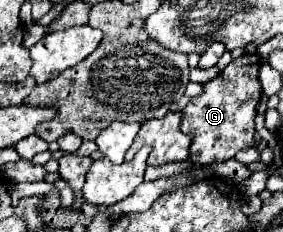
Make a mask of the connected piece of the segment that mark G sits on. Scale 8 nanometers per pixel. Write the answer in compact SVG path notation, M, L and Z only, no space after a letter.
M243 55L233 59L223 73L219 73L213 81L205 83L205 93L199 97L191 97L187 107L183 109L181 131L193 135L191 143L191 163L209 165L215 161L227 161L235 157L237 151L249 149L255 145L255 111L261 99L259 85L259 67L261 59L257 55Z

